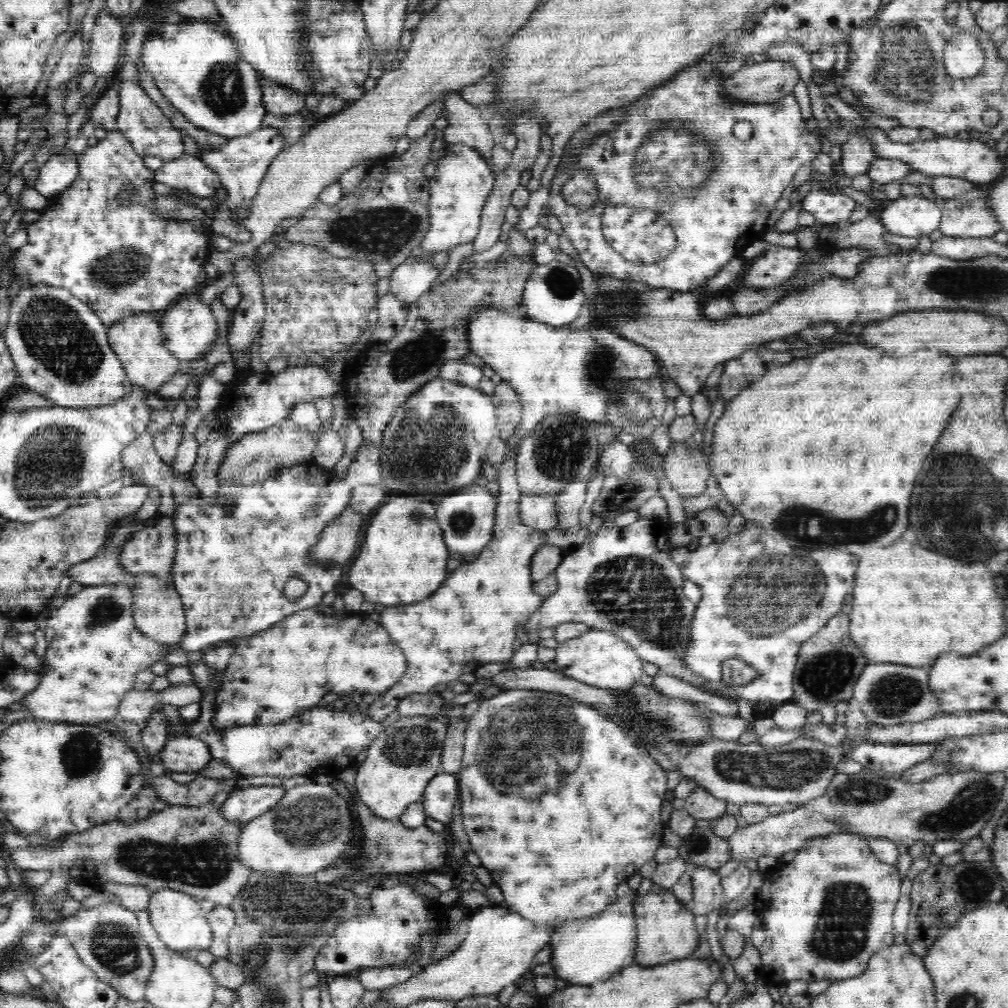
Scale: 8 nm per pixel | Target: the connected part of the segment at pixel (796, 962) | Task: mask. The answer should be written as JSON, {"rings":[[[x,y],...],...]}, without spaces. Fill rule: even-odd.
{"rings":[[[836,833],[826,835],[820,838],[811,838],[796,850],[795,857],[792,861],[784,864],[784,868],[780,870],[780,876],[774,878],[774,882],[770,882],[768,888],[768,898],[766,898],[766,910],[757,910],[759,922],[763,923],[766,938],[759,947],[760,957],[762,958],[762,970],[774,972],[778,974],[780,979],[788,981],[804,980],[806,982],[820,982],[826,978],[834,980],[848,979],[849,977],[858,977],[865,972],[868,967],[869,959],[877,951],[888,948],[894,944],[894,924],[892,923],[892,916],[898,898],[900,898],[900,883],[901,875],[896,866],[884,864],[880,862],[876,855],[869,849],[866,842],[865,835],[852,833]],[[838,866],[848,866],[848,868],[862,868],[862,870],[832,870]]]}

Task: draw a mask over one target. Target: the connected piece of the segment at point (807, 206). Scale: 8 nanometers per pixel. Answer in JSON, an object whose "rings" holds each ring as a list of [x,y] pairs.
{"rings":[[[812,188],[801,200],[801,208],[813,214],[817,223],[827,225],[848,219],[856,204],[844,193],[820,188]]]}

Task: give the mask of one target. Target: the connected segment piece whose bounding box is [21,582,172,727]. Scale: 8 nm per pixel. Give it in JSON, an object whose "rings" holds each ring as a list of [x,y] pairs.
{"rings":[[[123,582],[85,585],[80,592],[69,596],[60,608],[56,608],[51,612],[45,630],[47,651],[45,652],[45,659],[41,668],[44,674],[42,675],[36,690],[33,690],[21,700],[21,704],[25,708],[23,713],[30,712],[36,719],[46,720],[48,722],[84,723],[100,727],[108,725],[113,718],[116,718],[117,707],[120,706],[124,694],[126,694],[128,690],[134,689],[138,672],[140,672],[140,670],[148,670],[150,666],[162,662],[162,658],[172,650],[168,645],[157,644],[156,641],[149,640],[148,637],[140,633],[140,630],[137,630],[131,612],[132,597],[131,592],[129,592],[129,586]]]}

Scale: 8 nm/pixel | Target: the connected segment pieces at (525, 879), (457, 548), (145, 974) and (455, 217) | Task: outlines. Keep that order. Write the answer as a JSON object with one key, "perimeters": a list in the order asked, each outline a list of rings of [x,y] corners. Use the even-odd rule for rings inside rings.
{"perimeters":[[[[501,690],[491,698],[483,698],[476,712],[469,718],[465,732],[462,770],[458,772],[463,825],[471,850],[479,856],[481,865],[490,873],[493,884],[502,890],[503,902],[508,909],[518,911],[530,921],[550,923],[551,929],[555,931],[568,920],[584,920],[604,912],[608,904],[612,904],[617,898],[618,882],[627,881],[646,862],[655,858],[655,852],[663,844],[663,830],[666,827],[660,819],[660,809],[667,791],[667,772],[642,745],[630,739],[626,731],[599,709],[566,695],[542,690]]],[[[477,484],[466,487],[465,490],[446,495],[444,499],[436,502],[436,521],[443,531],[443,539],[447,544],[449,553],[480,554],[494,541],[494,518],[497,517],[496,500]]],[[[121,904],[81,908],[64,919],[59,932],[75,947],[81,962],[94,971],[100,981],[112,986],[119,997],[130,1001],[145,999],[145,989],[153,972],[154,961],[143,952],[135,911]]],[[[448,143],[445,154],[436,161],[435,175],[428,180],[428,234],[421,248],[430,254],[452,252],[458,244],[473,242],[478,234],[484,204],[494,188],[496,173],[476,150],[460,143]]]]}

